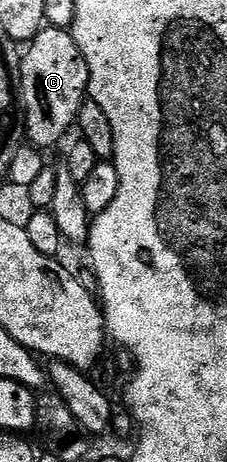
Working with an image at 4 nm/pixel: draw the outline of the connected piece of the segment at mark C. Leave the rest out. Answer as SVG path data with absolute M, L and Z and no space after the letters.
M47 26L40 30L38 36L32 38L26 47L27 55L23 58L17 74L23 77L23 94L21 90L21 106L27 109L27 134L30 145L38 148L55 146L76 125L79 109L83 107L89 91L89 72L85 60L75 43L75 37L70 30L59 30L56 26Z

